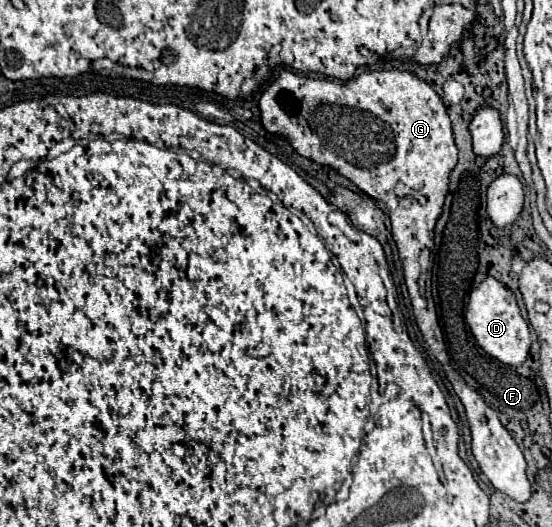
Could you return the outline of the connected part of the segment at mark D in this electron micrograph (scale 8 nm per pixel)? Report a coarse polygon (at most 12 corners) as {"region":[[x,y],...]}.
{"region":[[487,277],[465,321],[505,365],[521,365],[531,335],[515,295]]}

